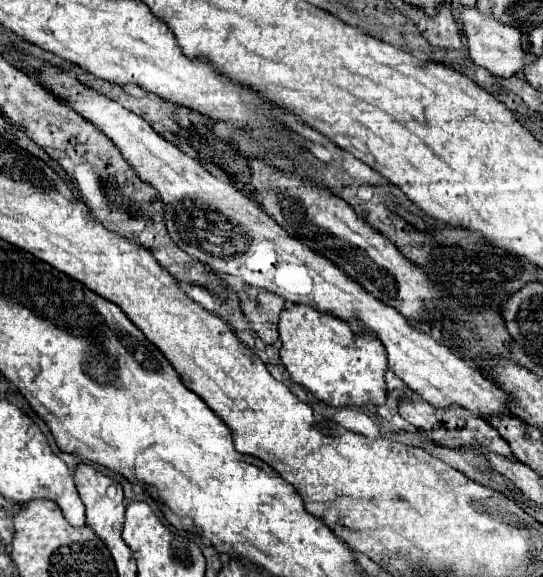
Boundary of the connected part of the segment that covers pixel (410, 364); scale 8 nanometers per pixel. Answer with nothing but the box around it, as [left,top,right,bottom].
[26,57,508,417]

